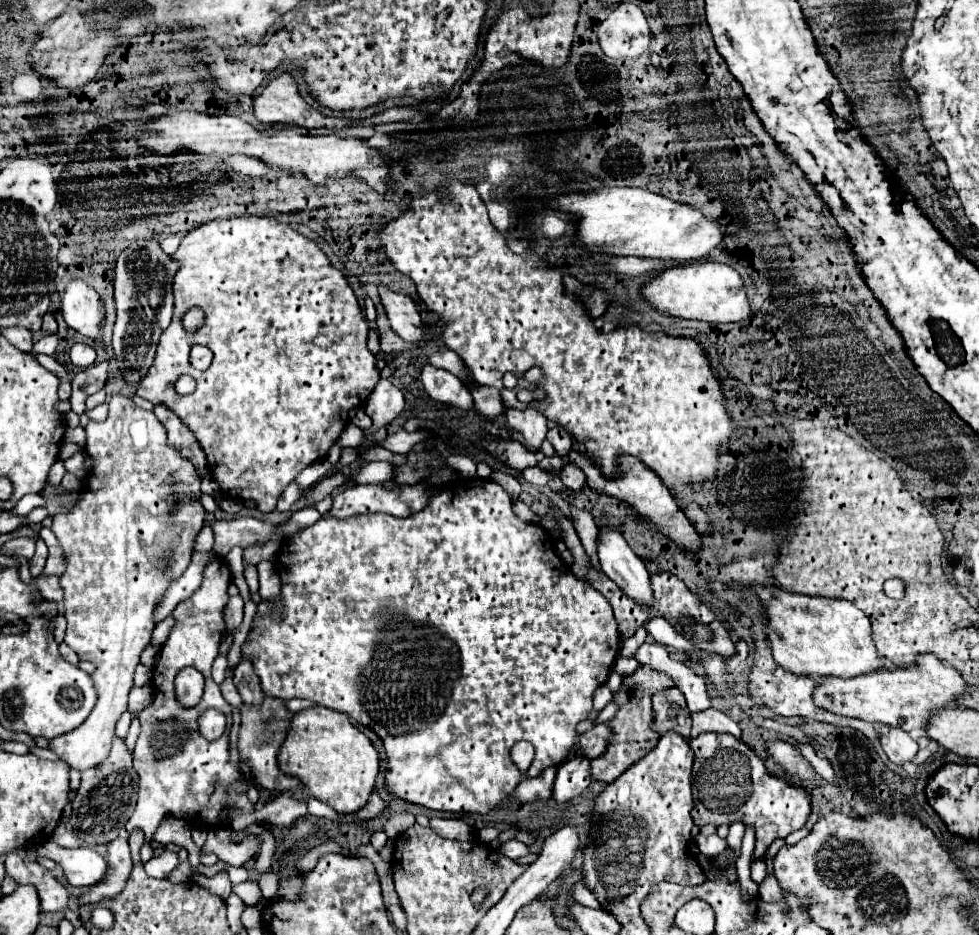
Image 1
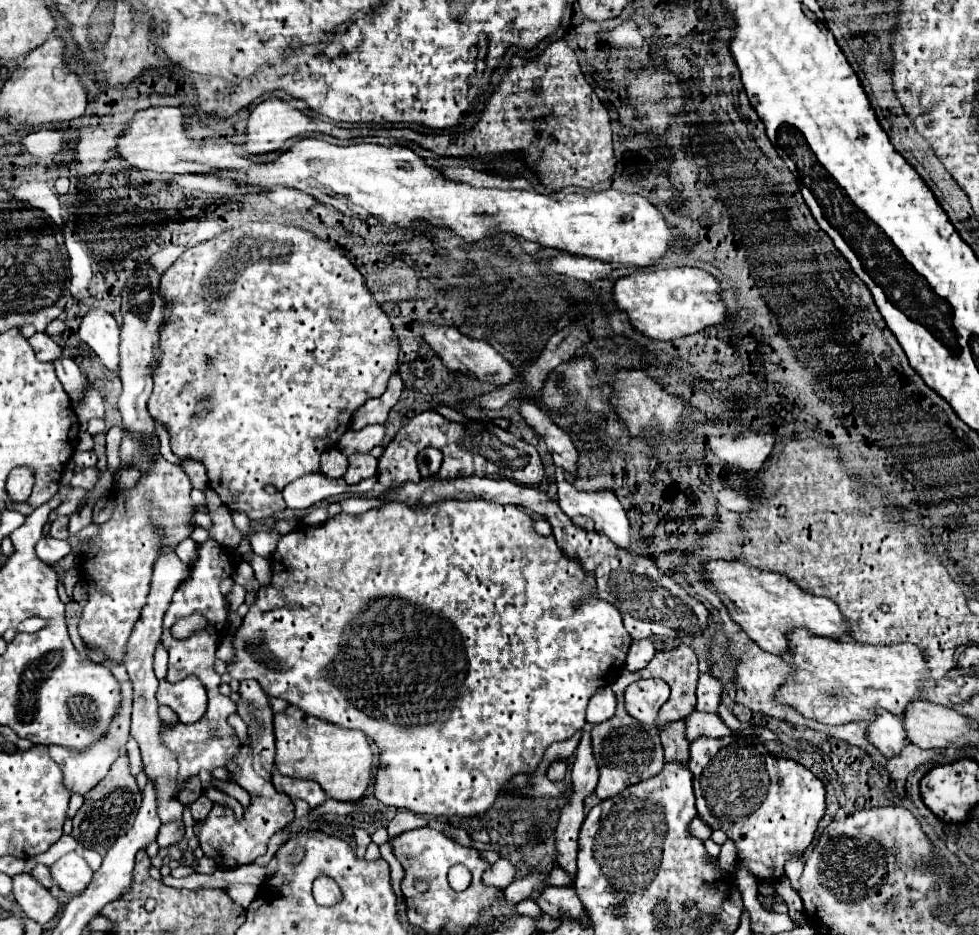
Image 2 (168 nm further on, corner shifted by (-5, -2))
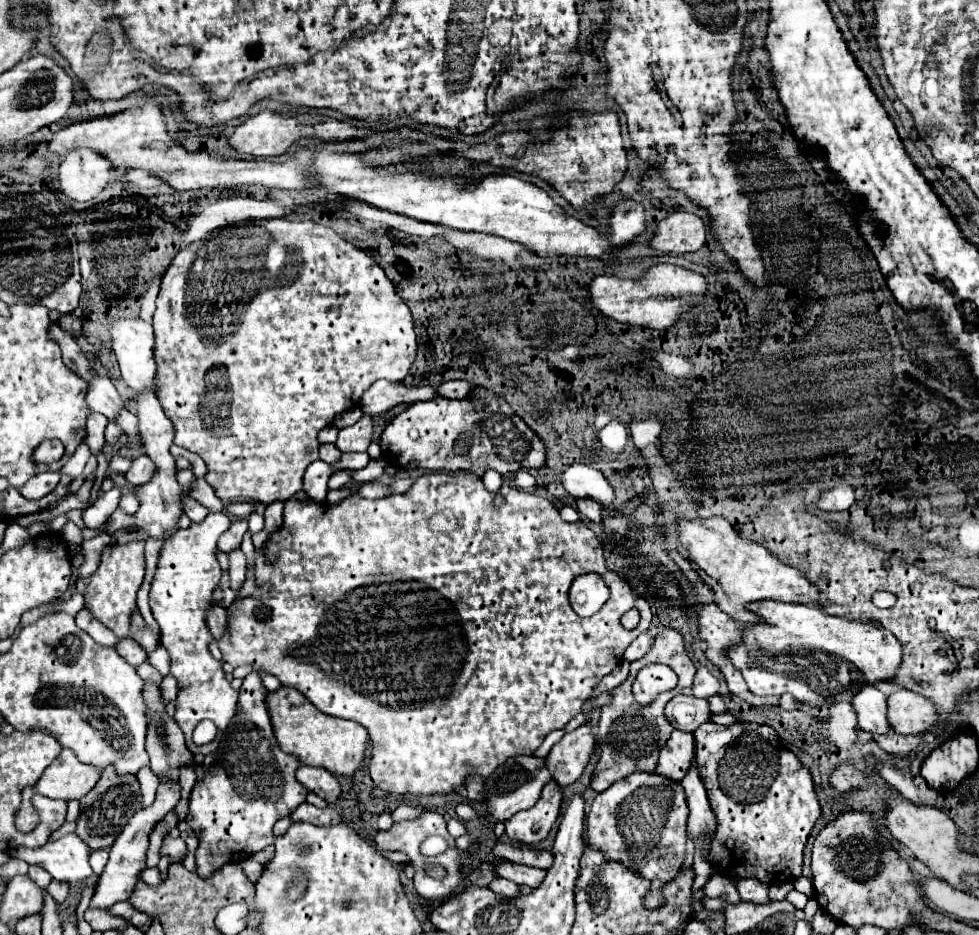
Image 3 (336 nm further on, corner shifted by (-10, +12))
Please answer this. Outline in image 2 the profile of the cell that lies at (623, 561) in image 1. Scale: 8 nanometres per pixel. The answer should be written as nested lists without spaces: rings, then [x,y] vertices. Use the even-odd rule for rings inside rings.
[[[557,467],[555,471],[555,479],[557,479],[557,487],[559,487],[559,507],[563,509],[563,513],[567,517],[577,517],[577,515],[585,515],[591,517],[595,521],[595,531],[603,537],[609,537],[619,549],[629,551],[629,519],[625,515],[625,509],[621,507],[621,503],[617,501],[617,497],[611,491],[577,491],[569,481],[565,481],[565,473],[561,467]]]

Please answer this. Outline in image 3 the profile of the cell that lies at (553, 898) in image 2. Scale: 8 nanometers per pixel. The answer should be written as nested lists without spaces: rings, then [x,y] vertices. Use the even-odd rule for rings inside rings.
[[[498,861],[492,869],[498,877],[510,879],[518,885],[530,885],[532,889],[536,889],[540,885],[540,881],[544,879],[544,875],[546,875],[546,871],[542,871],[542,869],[516,865],[516,863],[510,863],[510,861]]]

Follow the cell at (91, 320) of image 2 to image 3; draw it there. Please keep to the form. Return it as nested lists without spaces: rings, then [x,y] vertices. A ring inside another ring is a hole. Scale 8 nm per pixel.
[[[118,317],[112,323],[112,351],[120,363],[122,379],[140,395],[144,391],[158,393],[158,383],[156,383],[156,361],[154,361],[154,331],[152,325],[144,323],[142,319],[124,319]]]

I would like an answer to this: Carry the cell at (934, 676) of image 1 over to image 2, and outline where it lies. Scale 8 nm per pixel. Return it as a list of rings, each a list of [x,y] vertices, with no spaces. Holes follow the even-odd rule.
[[[793,631],[791,635],[791,665],[795,671],[795,679],[779,691],[779,701],[795,707],[807,719],[815,719],[827,725],[843,725],[851,721],[873,721],[881,709],[891,711],[899,719],[903,719],[905,707],[913,701],[919,701],[919,693],[925,691],[925,683],[931,677],[927,667],[927,655],[917,645],[887,645],[887,647],[871,647],[855,641],[833,641],[819,639],[809,631]]]

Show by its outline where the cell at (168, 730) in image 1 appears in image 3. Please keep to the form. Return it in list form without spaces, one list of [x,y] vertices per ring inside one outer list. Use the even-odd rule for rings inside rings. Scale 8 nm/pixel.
[[[210,513],[202,523],[192,523],[188,529],[178,529],[174,537],[164,543],[154,579],[150,583],[150,609],[162,631],[160,645],[166,647],[170,655],[170,675],[180,679],[174,719],[184,731],[186,745],[194,755],[217,752],[222,733],[234,717],[238,703],[238,691],[234,691],[226,681],[222,663],[216,661],[208,651],[212,633],[206,625],[206,609],[212,605],[212,591],[222,577],[216,559],[216,541],[228,527],[230,519],[226,513]],[[202,719],[214,721],[218,739],[208,745],[197,746],[192,741],[192,731]]]

